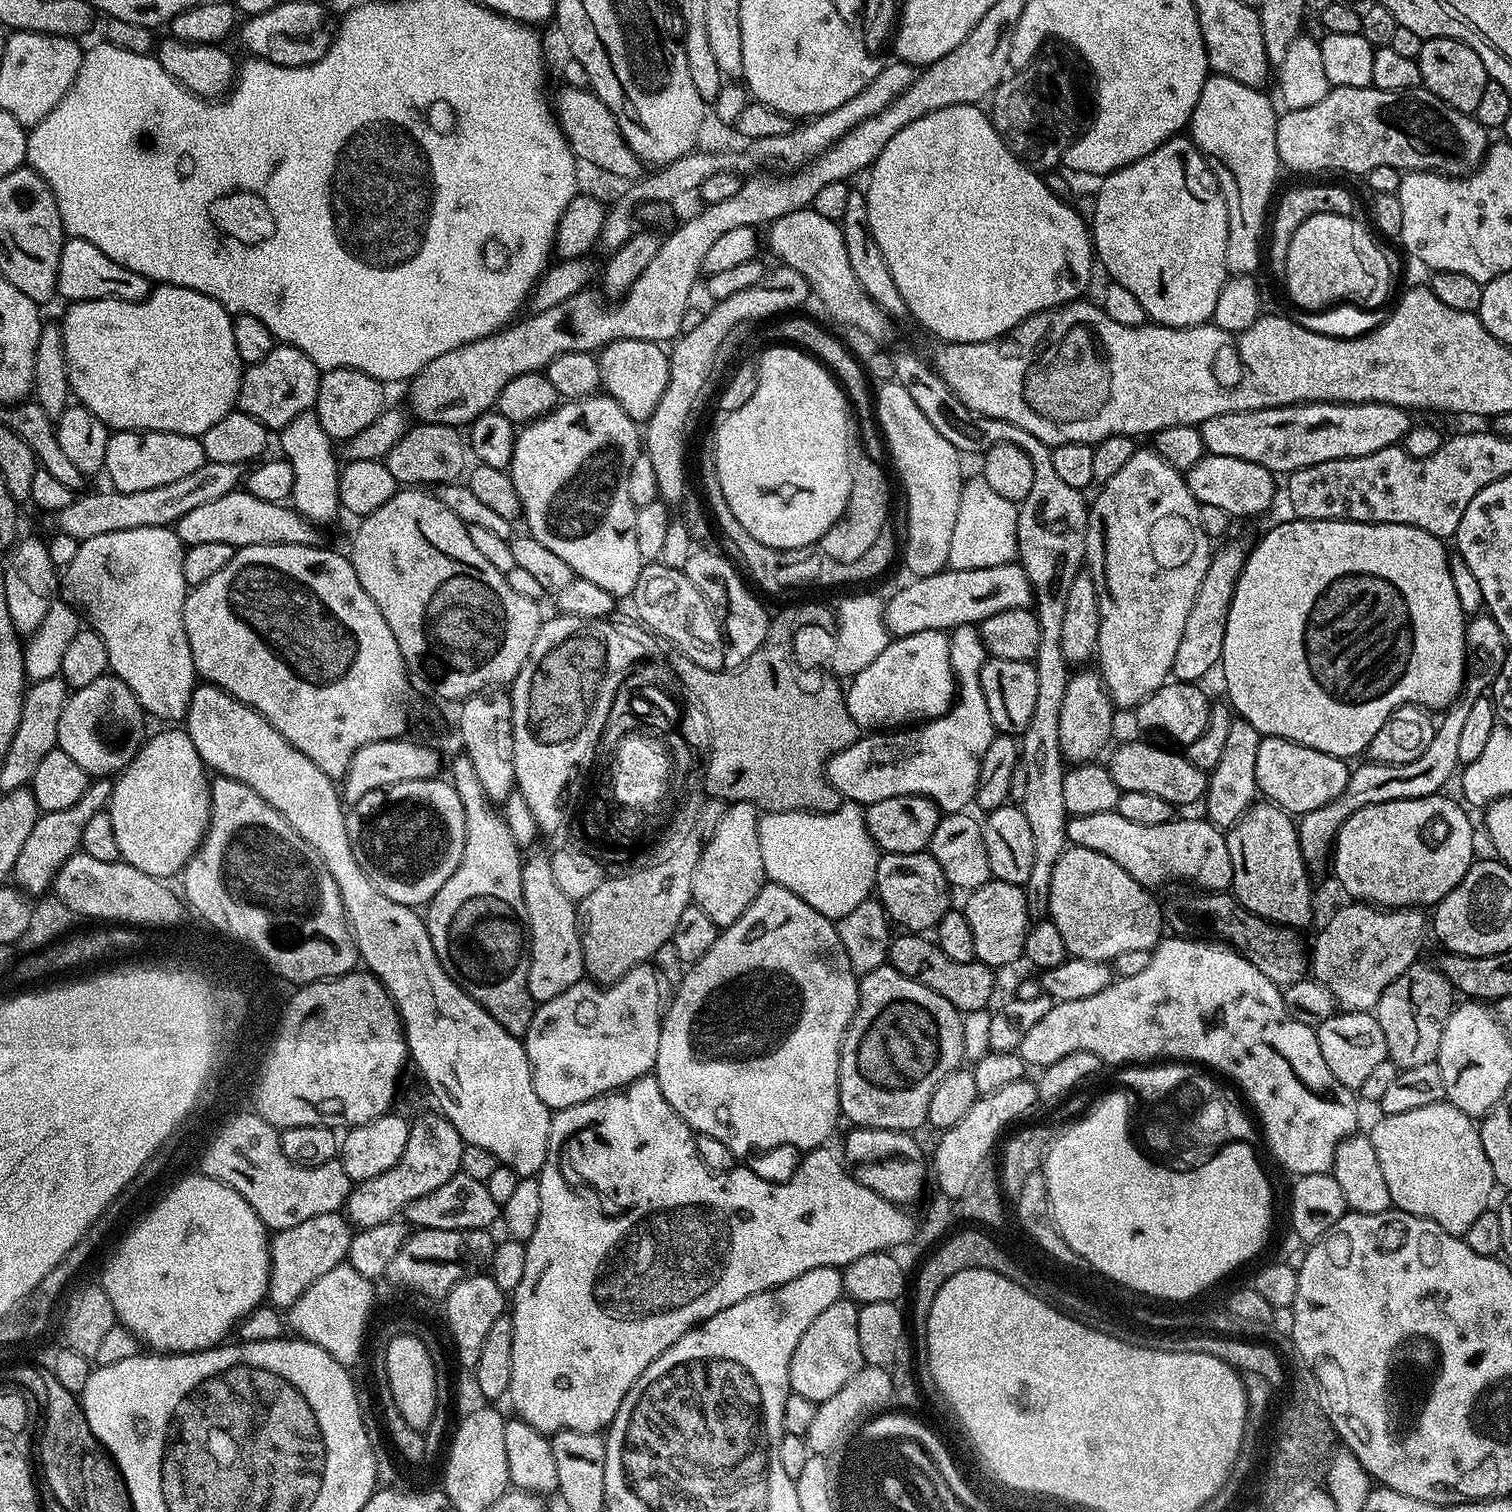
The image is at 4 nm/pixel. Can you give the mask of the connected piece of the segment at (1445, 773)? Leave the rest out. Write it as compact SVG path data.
M1476 614L1467 621L1466 642L1468 643L1468 662L1464 673L1464 686L1460 690L1458 699L1449 704L1444 717L1439 717L1434 739L1426 754L1414 758L1414 762L1398 762L1387 764L1377 760L1365 759L1351 769L1346 782L1346 790L1334 798L1334 802L1326 802L1326 806L1318 806L1318 810L1310 810L1305 816L1299 817L1298 831L1300 833L1300 849L1304 855L1304 863L1308 865L1309 873L1316 874L1330 864L1330 857L1334 851L1336 835L1341 826L1358 810L1366 806L1374 806L1378 802L1398 802L1410 798L1426 798L1435 796L1448 784L1448 779L1457 775L1461 767L1458 758L1460 731L1470 714L1470 706L1478 698L1482 698L1491 689L1492 683L1498 678L1506 658L1510 655L1509 645L1504 642L1504 635L1498 630L1498 622L1487 614Z

